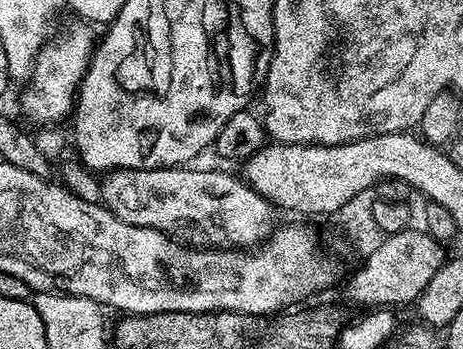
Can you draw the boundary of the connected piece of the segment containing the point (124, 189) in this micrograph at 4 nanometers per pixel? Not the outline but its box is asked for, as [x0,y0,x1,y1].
[100,167,275,248]

